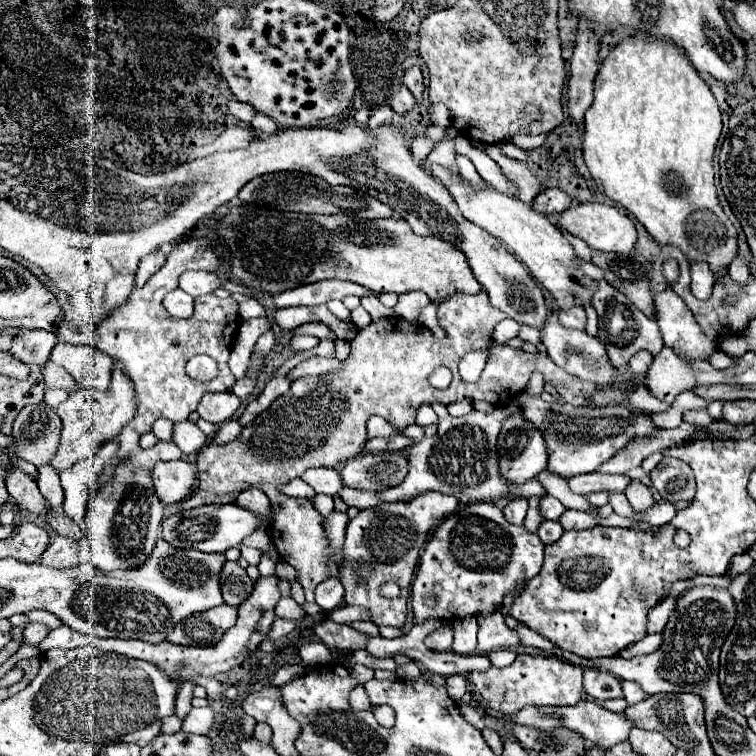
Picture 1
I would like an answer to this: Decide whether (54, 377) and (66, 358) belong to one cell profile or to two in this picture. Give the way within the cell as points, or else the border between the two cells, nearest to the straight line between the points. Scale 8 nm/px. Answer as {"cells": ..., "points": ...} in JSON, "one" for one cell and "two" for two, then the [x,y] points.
{"cells":"two","points":[[50,361],[54,362],[57,366],[61,366],[61,368],[64,368],[74,378],[77,387]]}

